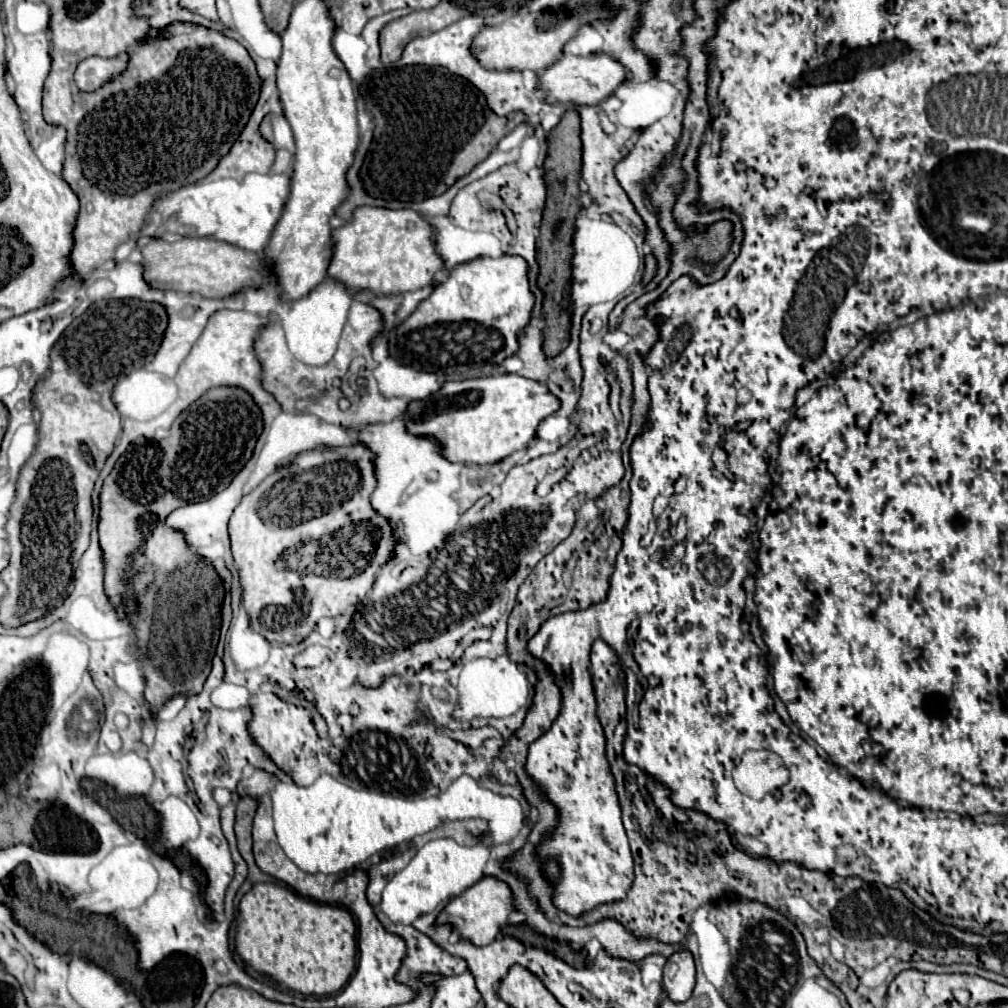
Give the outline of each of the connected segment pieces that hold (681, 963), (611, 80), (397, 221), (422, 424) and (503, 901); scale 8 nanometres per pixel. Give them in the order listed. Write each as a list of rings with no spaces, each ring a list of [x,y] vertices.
[[[681,949],[667,959],[663,967],[661,985],[667,997],[673,1001],[681,1003],[691,997],[691,991],[695,987],[695,959],[691,951]]]
[[[593,53],[585,57],[563,55],[553,67],[541,73],[539,87],[547,91],[549,103],[573,103],[573,105],[599,105],[605,97],[609,97],[623,81],[627,69],[607,53]]]
[[[359,207],[349,225],[333,231],[333,241],[333,259],[327,273],[353,289],[359,287],[385,295],[417,291],[431,285],[435,273],[445,267],[429,221],[413,209]]]
[[[497,375],[479,377],[467,381],[445,383],[429,401],[413,401],[405,413],[407,429],[413,435],[431,435],[439,441],[443,455],[449,461],[459,461],[465,465],[487,465],[509,457],[515,451],[525,451],[537,437],[539,423],[559,409],[559,397],[555,397],[547,385],[531,381],[521,375]]]
[[[483,877],[463,895],[451,899],[447,903],[447,907],[441,911],[437,923],[451,923],[455,927],[455,931],[461,933],[463,939],[469,939],[475,945],[489,945],[507,925],[511,911],[515,911],[511,887],[497,877]]]

